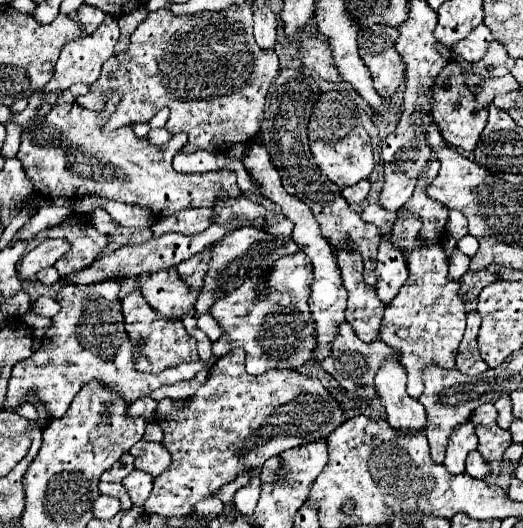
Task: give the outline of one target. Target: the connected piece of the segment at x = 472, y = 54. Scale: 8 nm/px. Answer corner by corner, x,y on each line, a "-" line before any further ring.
480,24
480,26
474,28
464,40
460,40
460,42
452,48
452,52
456,52
456,56
464,58
466,62
476,62
476,60
480,60
480,58
486,54
486,48
488,48
488,44
490,44
492,40
494,40
494,38
492,38
490,30
488,30
484,24

